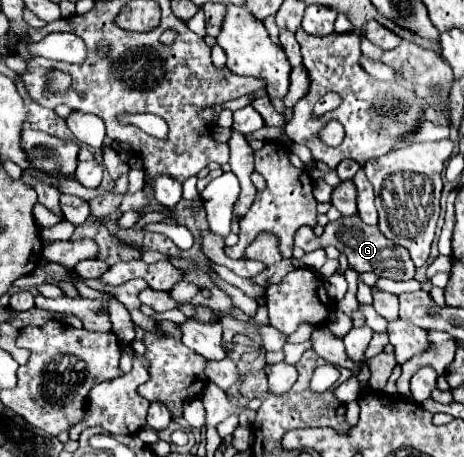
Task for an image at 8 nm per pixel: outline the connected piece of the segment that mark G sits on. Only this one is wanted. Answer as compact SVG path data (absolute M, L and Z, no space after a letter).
M343 216L337 220L337 230L325 230L321 236L321 244L335 246L339 252L347 256L349 266L355 272L375 272L379 278L391 278L391 280L411 280L415 274L415 266L401 246L395 246L391 240L387 240L377 226L367 226L359 216Z

